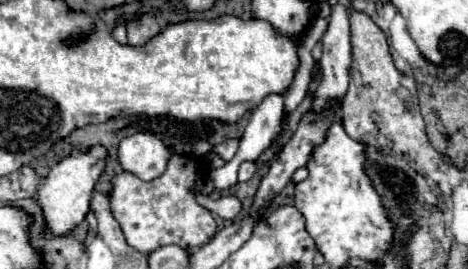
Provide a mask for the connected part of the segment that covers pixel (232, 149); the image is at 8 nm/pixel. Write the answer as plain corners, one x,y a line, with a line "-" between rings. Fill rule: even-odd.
231,138
231,140
225,140
223,144
217,144
213,150
215,150
225,162
229,162
237,152
239,142
241,142
241,138

